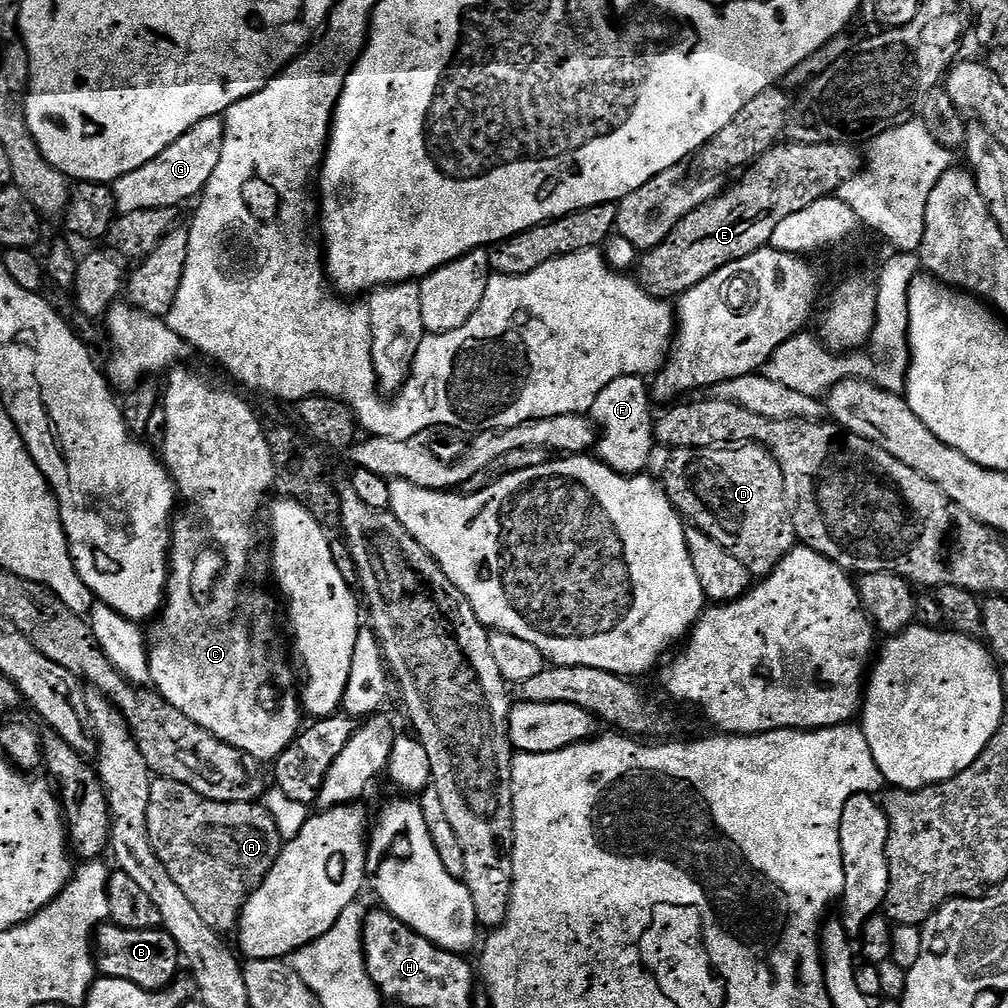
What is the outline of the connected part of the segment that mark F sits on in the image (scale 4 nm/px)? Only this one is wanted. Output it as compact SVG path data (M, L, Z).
M619 376L594 398L590 419L598 429L595 455L615 472L624 476L639 476L652 460L654 449L654 401L650 384L643 376Z

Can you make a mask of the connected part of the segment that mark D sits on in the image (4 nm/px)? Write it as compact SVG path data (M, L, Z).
M745 442L739 446L721 446L718 448L677 448L669 456L672 457L669 458L668 465L664 468L664 480L662 479L662 487L668 493L668 501L676 507L677 512L691 527L702 530L707 536L714 538L714 542L718 542L730 554L734 554L734 558L738 558L738 562L742 562L742 566L746 566L746 570L750 570L753 577L769 576L778 566L778 562L782 562L782 558L786 558L786 554L790 554L792 549L797 547L798 541L794 522L788 509L788 499L784 493L784 475L778 462L767 448L759 444Z

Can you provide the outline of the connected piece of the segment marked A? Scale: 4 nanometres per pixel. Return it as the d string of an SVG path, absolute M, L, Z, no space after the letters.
M159 778L152 782L146 826L150 830L150 846L154 846L154 854L158 854L162 866L170 870L170 878L178 882L182 894L190 898L190 903L198 914L202 914L206 926L221 934L228 934L231 928L233 931L239 925L240 912L248 895L274 866L282 847L278 826L263 803L214 802L180 782Z

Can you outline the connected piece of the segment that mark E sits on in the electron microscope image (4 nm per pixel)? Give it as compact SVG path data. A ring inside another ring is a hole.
M781 142L774 145L766 154L762 154L743 173L744 177L733 188L725 187L719 196L710 202L698 206L665 240L658 246L647 249L638 260L638 283L657 298L679 298L686 290L698 286L710 274L722 270L730 262L738 262L759 248L771 245L774 229L790 214L798 214L798 210L806 210L810 202L818 202L827 196L836 196L840 187L848 180L856 177L862 167L862 156L855 152L853 145L848 142L838 144L793 144Z

